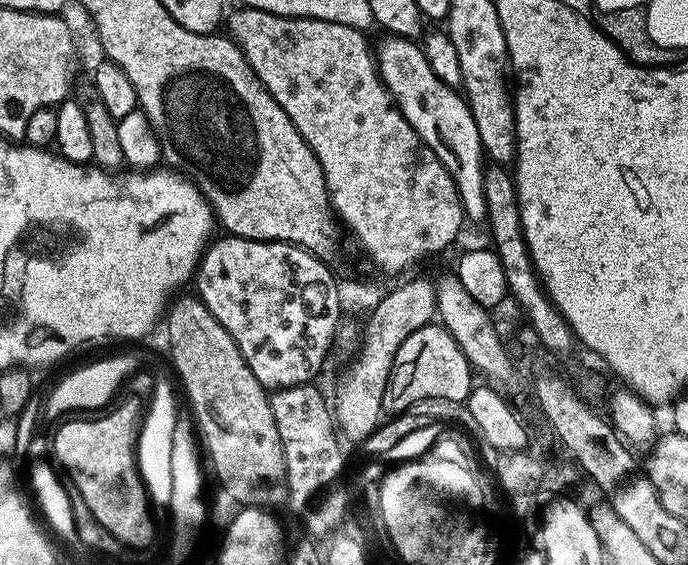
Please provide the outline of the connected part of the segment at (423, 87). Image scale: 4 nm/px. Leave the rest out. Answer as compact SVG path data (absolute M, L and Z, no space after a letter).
M391 34L383 37L385 40L380 45L375 45L374 59L380 73L380 80L388 93L392 96L392 102L400 109L400 113L414 126L418 138L434 150L434 154L446 166L446 170L452 176L456 189L460 191L460 205L464 207L464 215L469 221L483 221L486 216L486 202L484 201L484 170L486 157L484 148L478 138L478 126L474 126L474 114L470 114L468 102L457 89L451 88L434 70L430 70L430 62L426 62L426 54L423 47L415 39Z

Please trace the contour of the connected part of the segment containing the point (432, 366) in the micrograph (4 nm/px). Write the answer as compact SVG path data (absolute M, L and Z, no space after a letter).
M433 322L414 330L402 346L398 346L398 354L394 354L394 362L390 370L390 378L386 382L386 394L382 394L382 406L385 413L399 412L404 414L408 407L422 398L444 398L451 402L467 401L474 387L474 369L462 354L458 342L439 323Z

